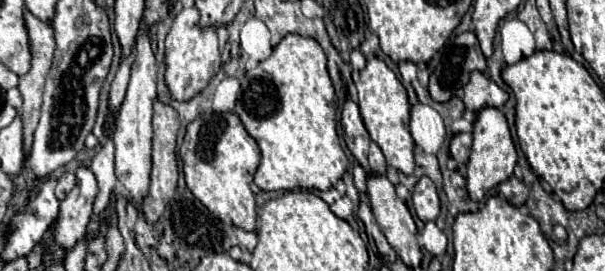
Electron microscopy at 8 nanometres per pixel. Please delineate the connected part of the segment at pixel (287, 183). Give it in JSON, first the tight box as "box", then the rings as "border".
{"box":[236,35,348,191],"border":[[[286,35],[266,61],[244,75],[236,113],[262,151],[260,167],[254,173],[254,183],[262,191],[328,191],[338,183],[348,167],[348,157],[336,133],[334,97],[322,47],[300,35]]]}

